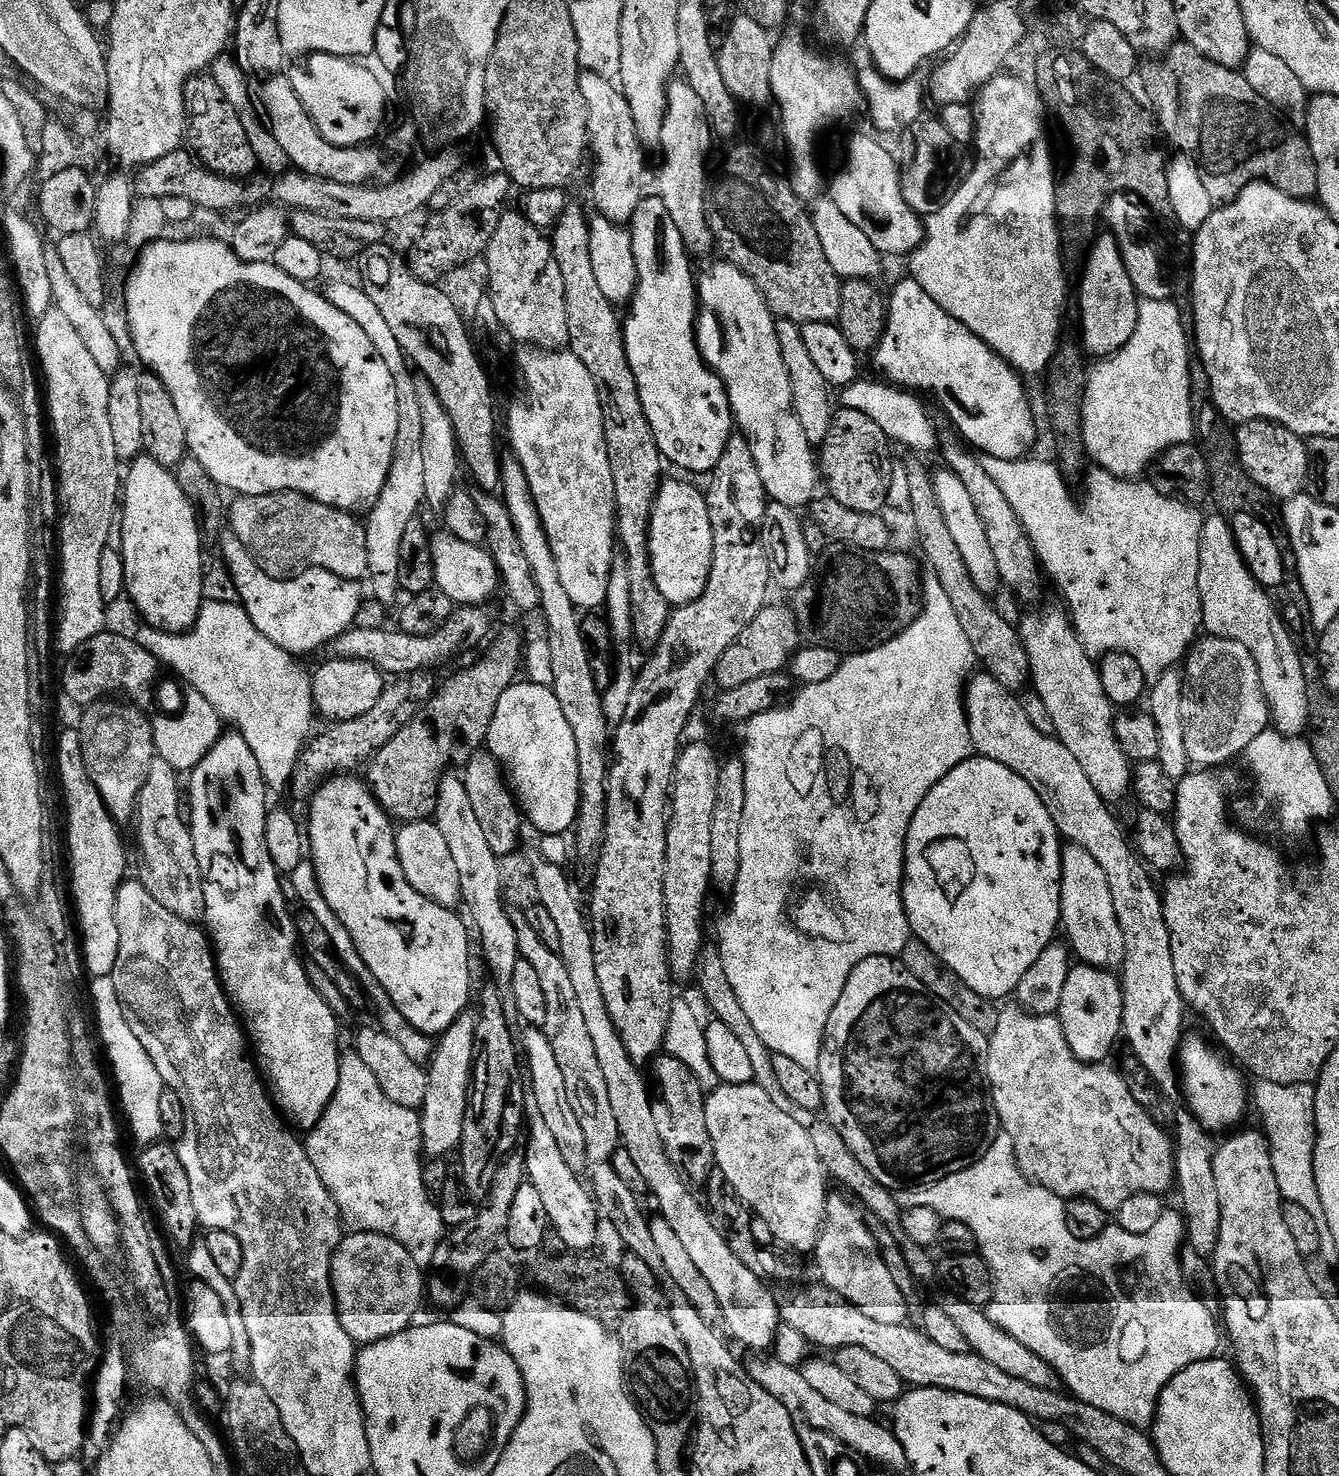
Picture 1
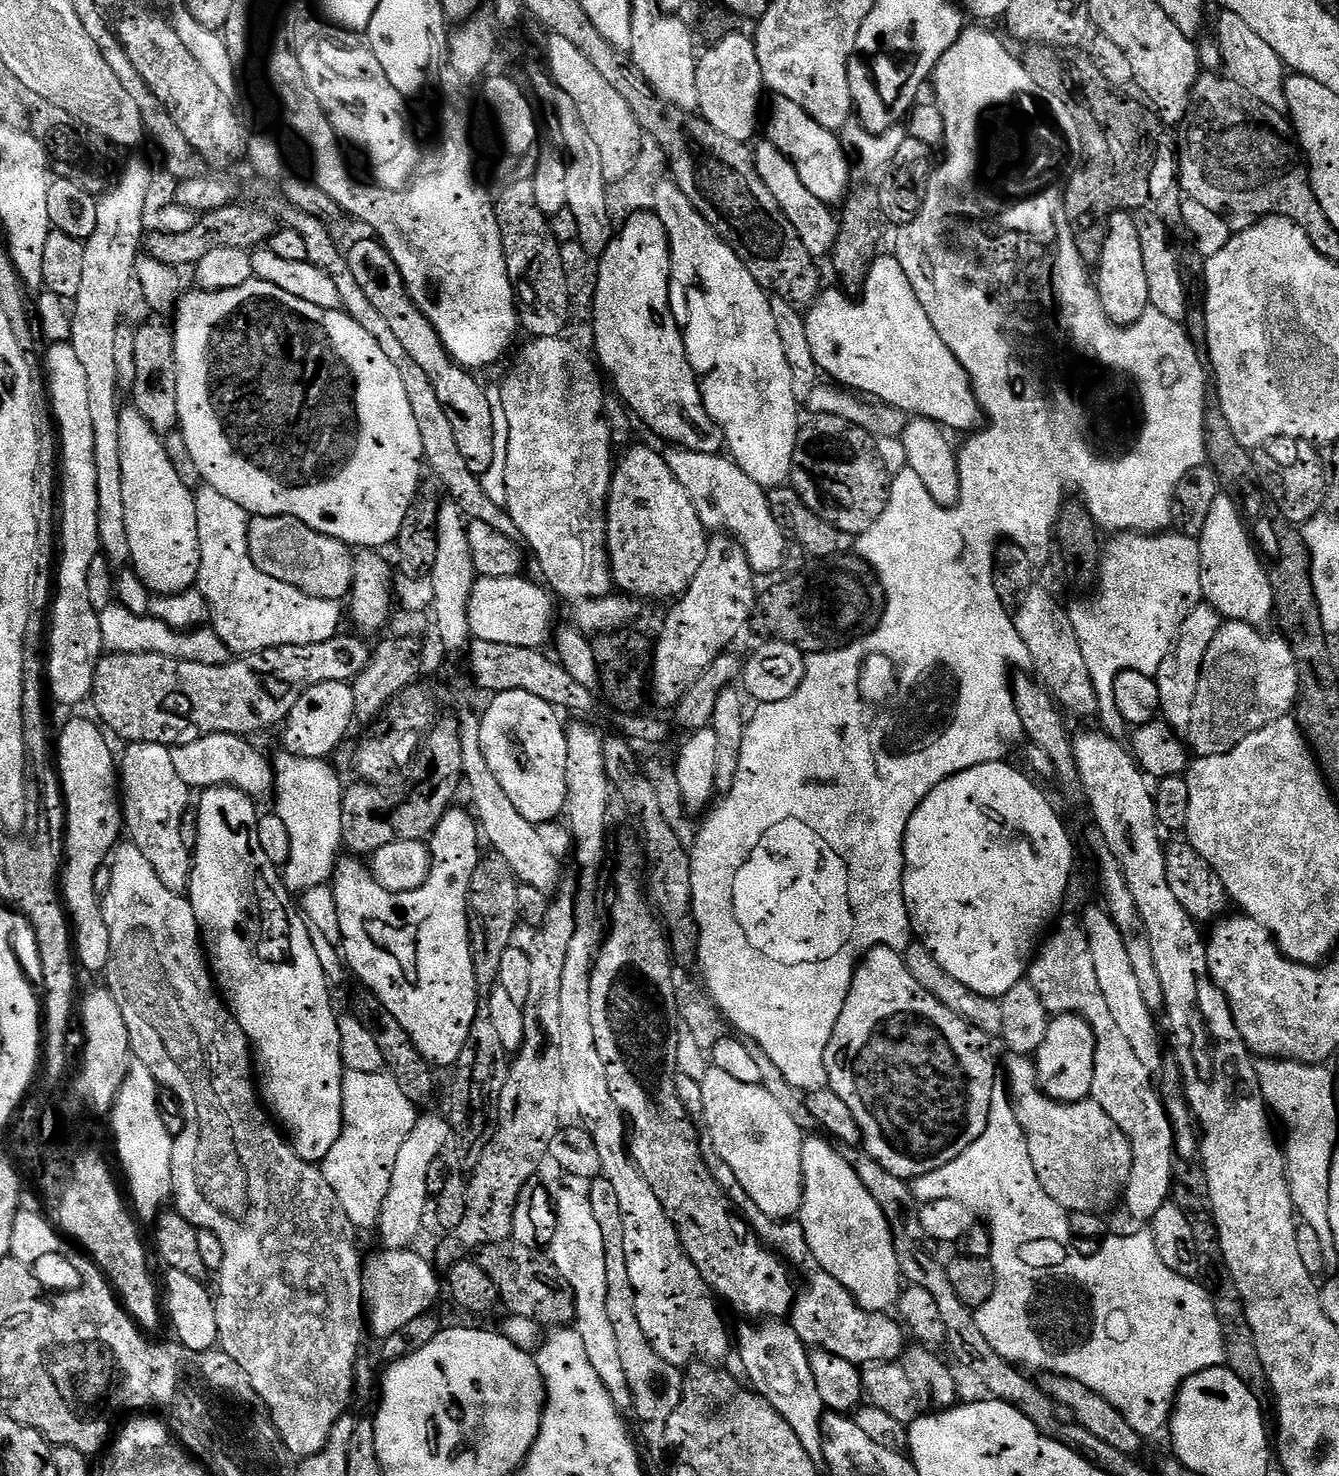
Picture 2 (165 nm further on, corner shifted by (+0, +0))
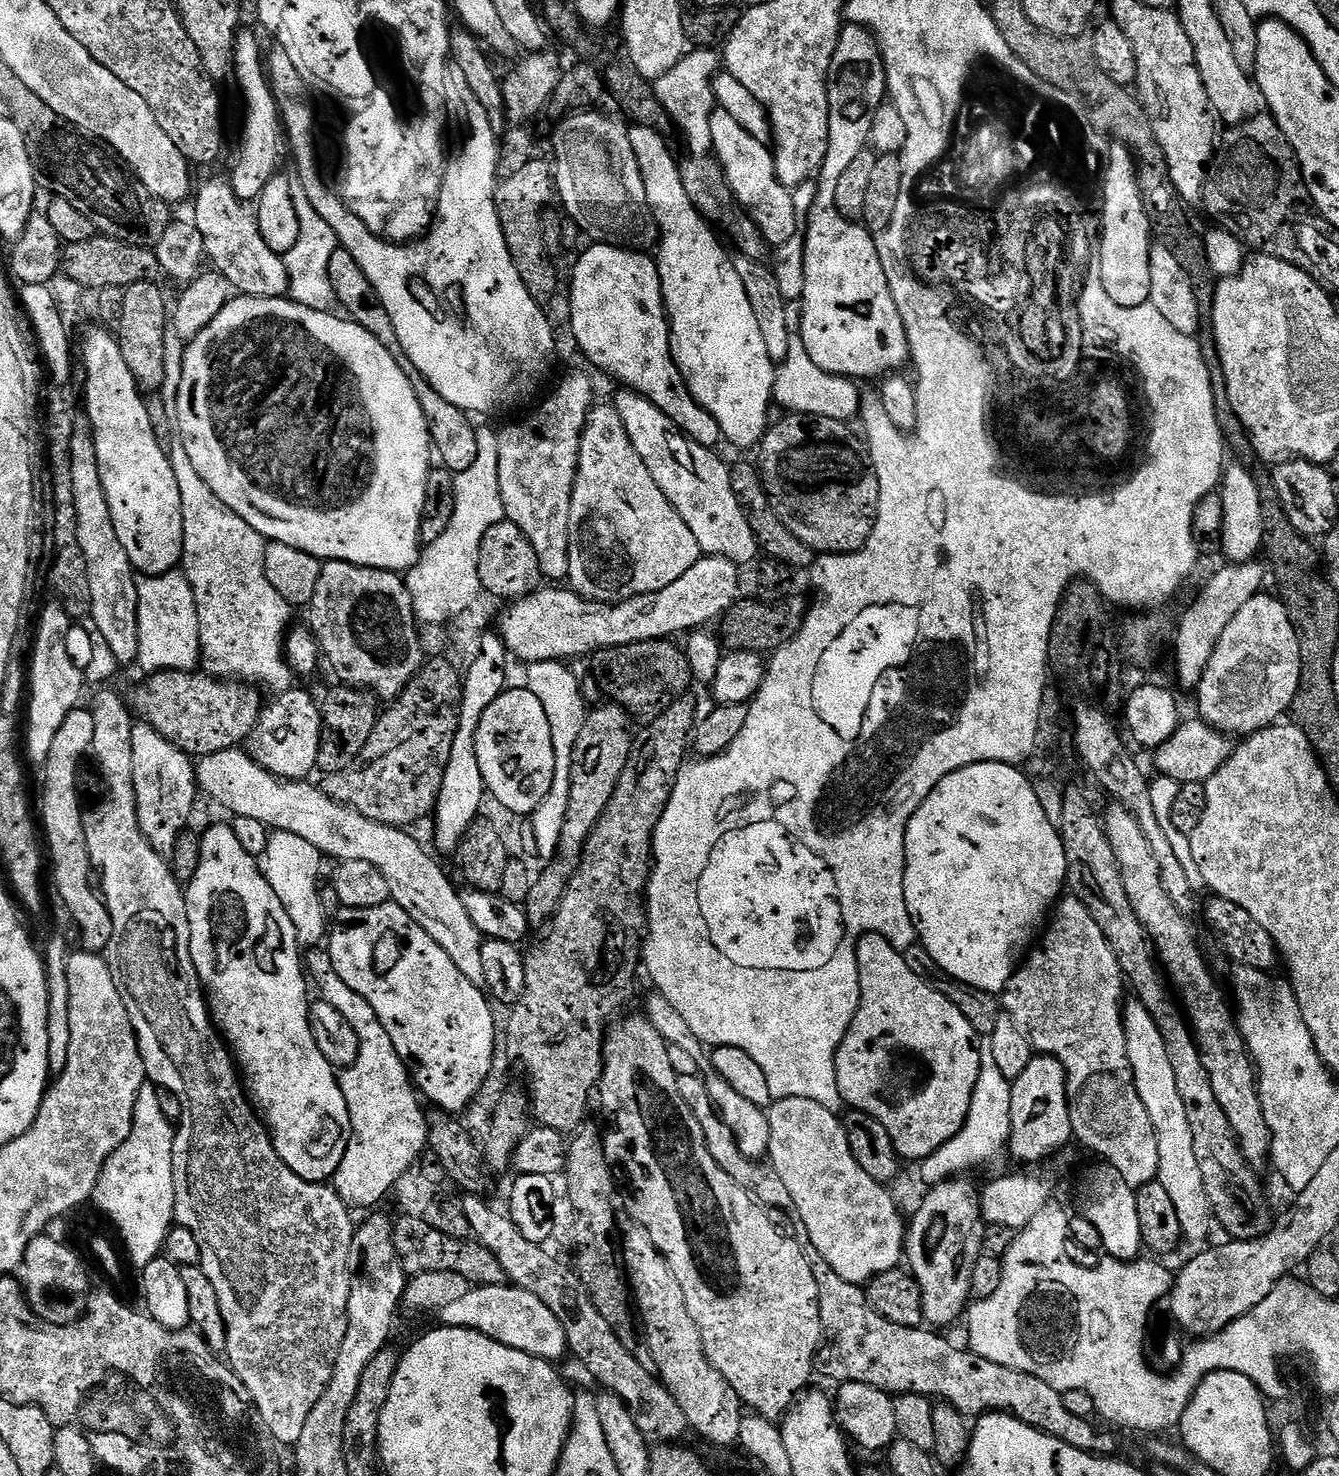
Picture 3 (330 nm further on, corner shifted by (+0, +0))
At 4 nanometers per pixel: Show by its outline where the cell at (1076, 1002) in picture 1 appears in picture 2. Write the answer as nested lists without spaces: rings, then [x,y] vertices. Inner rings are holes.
[[[1074,1014],[1052,1016],[1048,1021],[1046,1038],[1034,1054],[1036,1077],[1040,1080],[1040,1089],[1050,1099],[1058,1100],[1063,1104],[1076,1104],[1080,1100],[1089,1099],[1094,1086],[1095,1053],[1094,1030],[1087,1020]]]

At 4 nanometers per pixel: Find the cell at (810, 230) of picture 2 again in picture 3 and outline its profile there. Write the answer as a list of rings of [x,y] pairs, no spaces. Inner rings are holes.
[[[720,114],[712,121],[712,147],[715,159],[724,167],[724,177],[737,204],[756,221],[765,241],[773,246],[793,243],[796,240],[796,200],[792,196],[795,195],[778,178],[769,145],[763,140],[755,140],[734,122],[734,118]]]

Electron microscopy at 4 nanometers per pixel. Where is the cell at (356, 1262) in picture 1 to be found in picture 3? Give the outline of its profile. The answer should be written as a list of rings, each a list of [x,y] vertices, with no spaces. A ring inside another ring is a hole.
[[[511,1282],[473,1287],[466,1298],[446,1306],[438,1314],[438,1320],[446,1328],[465,1328],[486,1334],[486,1338],[494,1338],[507,1348],[522,1350],[528,1356],[536,1356],[539,1360],[557,1362],[569,1355],[566,1331],[562,1323],[554,1316],[553,1311],[535,1294],[520,1289]]]

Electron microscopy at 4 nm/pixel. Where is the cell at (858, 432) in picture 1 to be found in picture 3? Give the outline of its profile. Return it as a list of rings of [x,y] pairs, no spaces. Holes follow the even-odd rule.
[[[803,414],[785,415],[785,420],[780,420],[771,425],[765,432],[763,440],[758,445],[760,460],[758,459],[758,471],[760,481],[764,484],[764,489],[768,495],[768,502],[772,505],[773,510],[778,514],[782,523],[792,531],[794,536],[806,542],[813,552],[817,554],[843,554],[845,552],[859,552],[864,544],[870,538],[870,534],[876,525],[876,515],[880,509],[880,487],[878,486],[878,474],[872,465],[872,456],[868,453],[867,443],[859,435],[855,436],[851,432],[849,425],[842,420],[834,418],[822,418],[821,416],[806,416]]]

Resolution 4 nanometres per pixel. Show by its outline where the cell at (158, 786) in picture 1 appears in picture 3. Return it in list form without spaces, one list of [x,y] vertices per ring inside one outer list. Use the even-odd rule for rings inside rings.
[[[149,724],[132,725],[134,738],[134,794],[138,822],[150,846],[160,856],[171,857],[174,842],[188,828],[191,808],[198,801],[198,785],[193,757],[174,746]]]

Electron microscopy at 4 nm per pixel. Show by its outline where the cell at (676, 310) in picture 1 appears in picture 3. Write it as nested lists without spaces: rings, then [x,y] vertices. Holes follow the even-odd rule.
[[[592,242],[587,245],[589,248],[581,254],[576,260],[576,265],[572,268],[572,336],[576,339],[578,347],[584,351],[584,356],[597,368],[600,372],[605,372],[608,376],[613,376],[625,389],[637,392],[638,395],[644,396],[650,402],[654,402],[654,406],[658,406],[658,410],[662,410],[662,414],[666,414],[666,418],[670,418],[670,422],[674,422],[674,426],[688,439],[698,442],[702,446],[715,449],[716,443],[721,443],[720,427],[718,422],[712,417],[699,402],[692,397],[690,390],[686,386],[686,382],[682,378],[682,374],[678,370],[678,366],[672,357],[672,337],[670,335],[670,321],[664,306],[664,295],[662,294],[662,286],[660,285],[660,275],[656,269],[656,261],[651,255],[645,254],[640,250],[631,248],[619,248],[613,244],[602,244]]]

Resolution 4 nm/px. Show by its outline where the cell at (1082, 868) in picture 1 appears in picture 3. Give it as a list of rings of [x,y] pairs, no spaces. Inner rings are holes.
[[[1129,999],[1122,1011],[1126,1054],[1130,1058],[1138,1098],[1142,1098],[1142,1106],[1146,1106],[1146,1112],[1150,1114],[1150,1120],[1154,1122],[1154,1130],[1158,1134],[1158,1180],[1174,1202],[1183,1239],[1188,1242],[1204,1240],[1208,1236],[1208,1227],[1213,1227],[1214,1217],[1206,1198],[1206,1190],[1202,1186],[1202,1170],[1198,1170],[1198,1157],[1194,1154],[1194,1134],[1190,1132],[1190,1121],[1186,1118],[1186,1105],[1178,1094],[1174,1069],[1170,1067],[1170,1058],[1166,1055],[1166,1042],[1162,1042],[1162,1034],[1154,1018],[1150,1018],[1150,1010],[1146,1010],[1140,1000]]]

